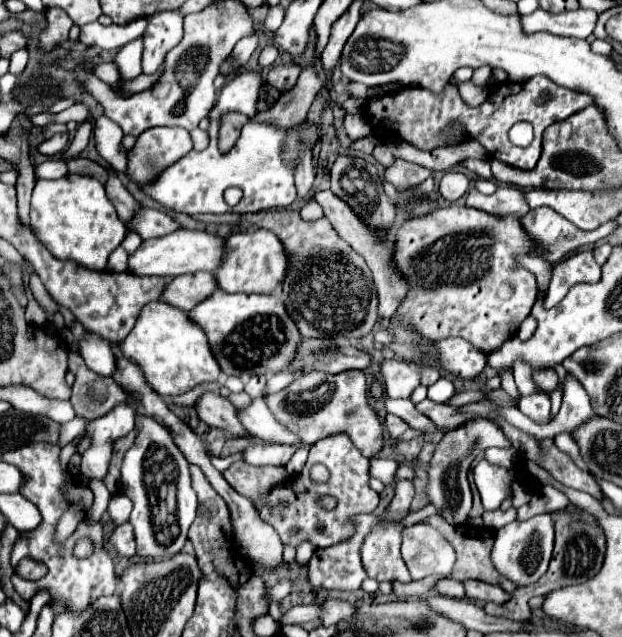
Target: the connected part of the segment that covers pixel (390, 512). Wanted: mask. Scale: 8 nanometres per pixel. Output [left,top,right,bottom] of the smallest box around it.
[361,480,413,582]

